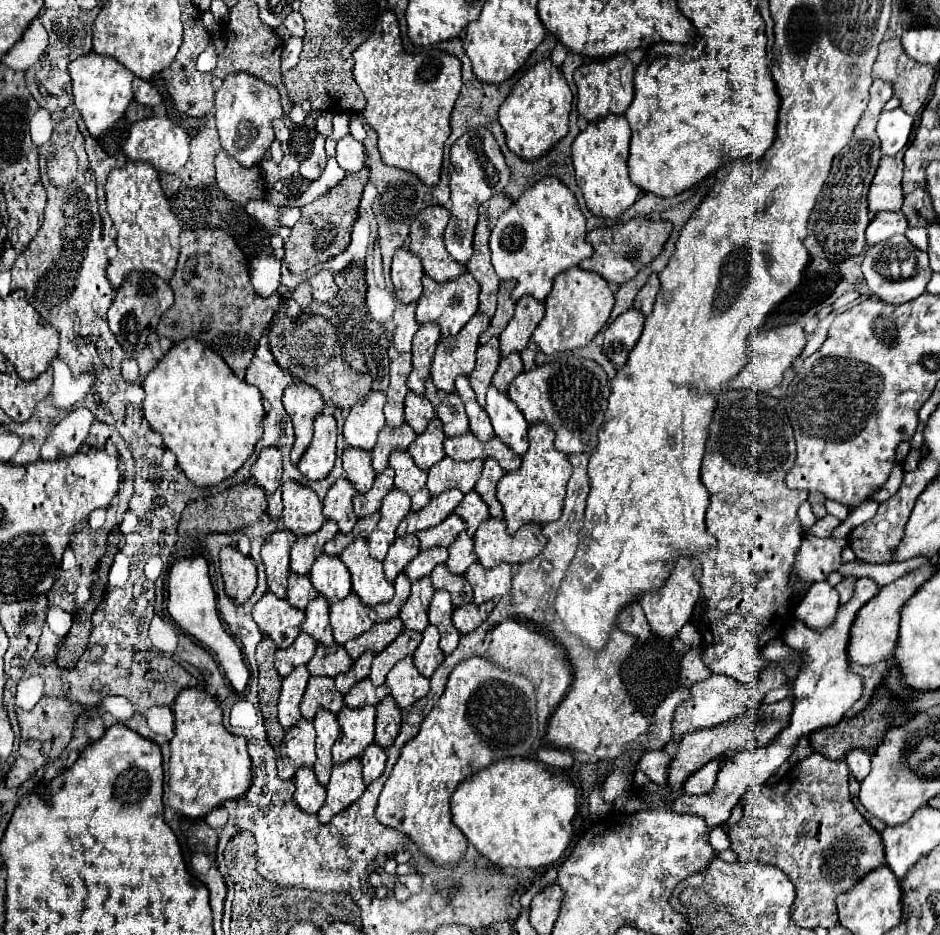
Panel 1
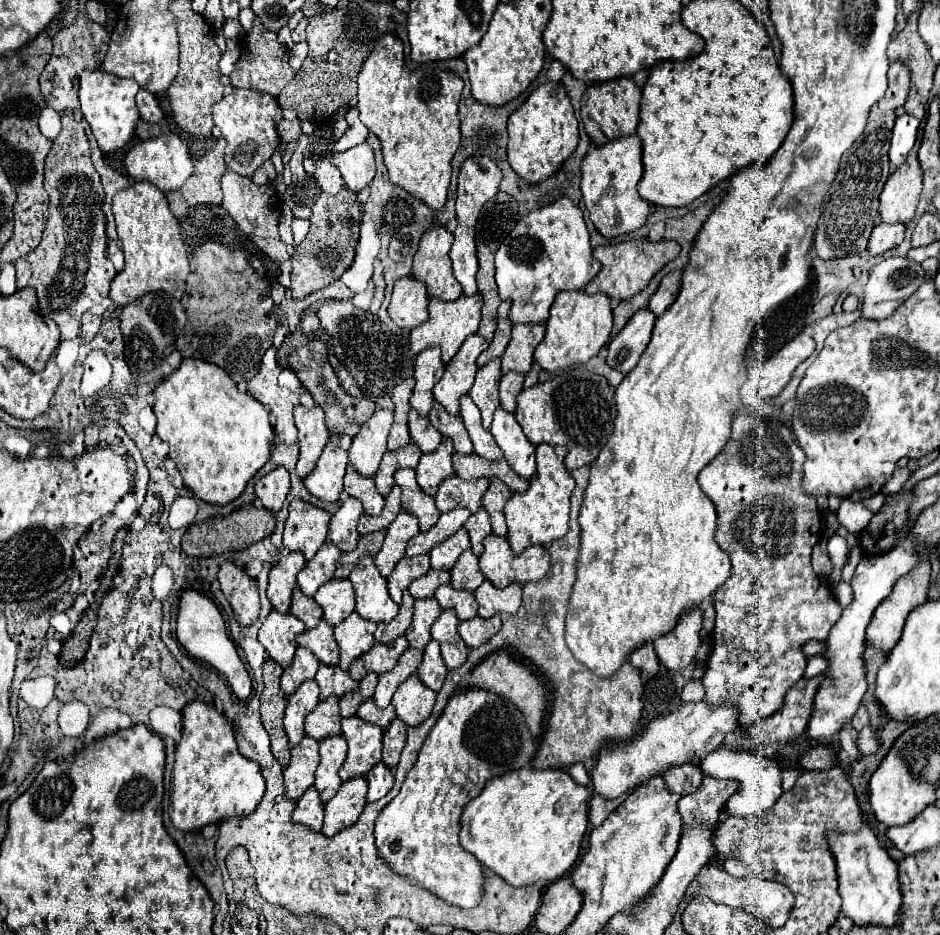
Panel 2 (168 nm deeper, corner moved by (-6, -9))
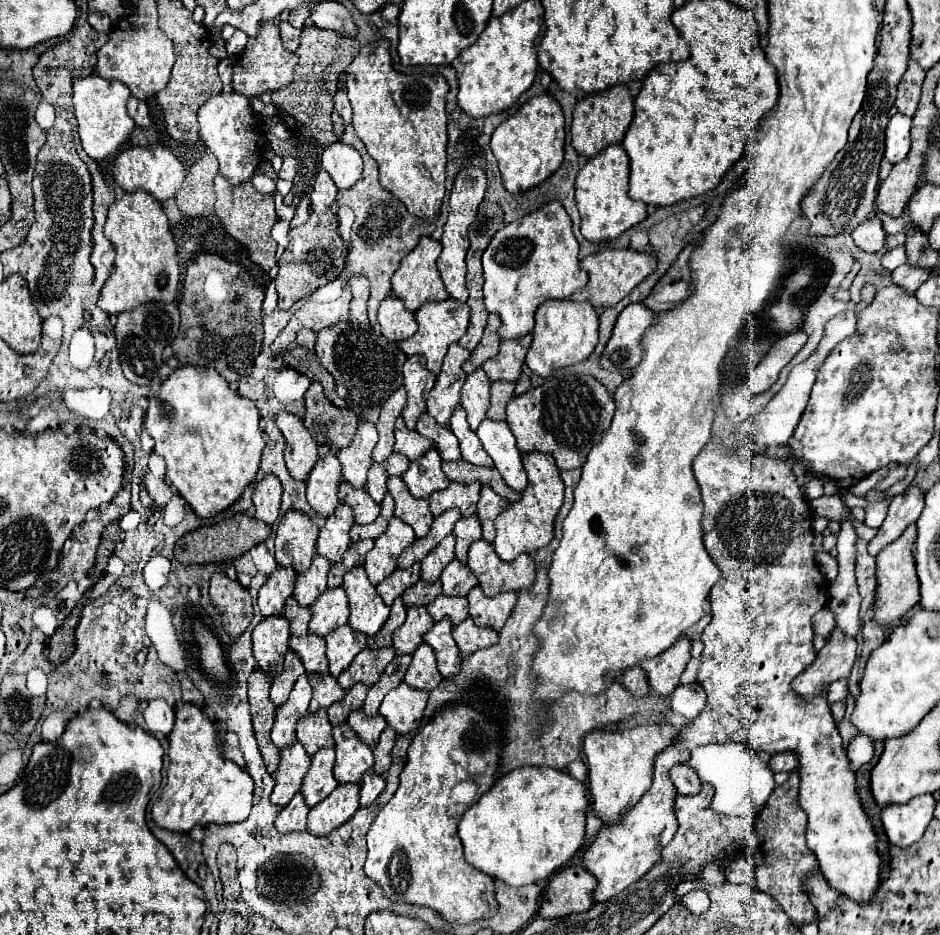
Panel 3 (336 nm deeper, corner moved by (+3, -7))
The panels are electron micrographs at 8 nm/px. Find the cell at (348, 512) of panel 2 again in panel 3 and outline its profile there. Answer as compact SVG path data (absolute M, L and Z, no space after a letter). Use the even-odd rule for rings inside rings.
M341 504L333 516L327 518L325 528L317 538L317 554L325 556L329 562L339 562L343 552L349 548L349 530L353 526L353 510L347 504Z

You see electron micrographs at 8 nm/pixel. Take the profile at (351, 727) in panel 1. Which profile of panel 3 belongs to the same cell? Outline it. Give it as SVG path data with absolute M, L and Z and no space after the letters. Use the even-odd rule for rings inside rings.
M339 724L333 728L335 738L335 766L333 776L339 784L359 784L363 774L373 766L373 752L369 746L355 738L355 732L347 724Z

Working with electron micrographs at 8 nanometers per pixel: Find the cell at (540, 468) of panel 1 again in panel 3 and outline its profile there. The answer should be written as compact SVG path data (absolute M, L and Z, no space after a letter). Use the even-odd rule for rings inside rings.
M543 452L525 454L523 466L529 476L529 484L521 492L521 500L517 504L511 504L503 514L499 514L495 522L497 536L493 540L493 548L497 556L505 562L513 562L519 554L533 554L535 550L547 546L553 538L555 516L563 504L563 480L551 454Z

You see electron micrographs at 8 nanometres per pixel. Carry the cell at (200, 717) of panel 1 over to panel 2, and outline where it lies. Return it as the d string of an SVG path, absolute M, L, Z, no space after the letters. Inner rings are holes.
M194 700L182 710L182 740L176 746L176 762L172 772L172 812L170 820L180 830L202 830L206 824L216 824L230 816L248 816L264 796L264 776L260 764L242 756L236 746L232 724L214 706Z

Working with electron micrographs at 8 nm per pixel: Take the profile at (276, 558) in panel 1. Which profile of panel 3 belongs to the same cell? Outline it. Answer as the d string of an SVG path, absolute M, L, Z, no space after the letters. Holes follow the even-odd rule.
M277 568L263 588L259 590L259 610L263 616L281 616L285 600L293 594L295 588L295 570L293 568Z

